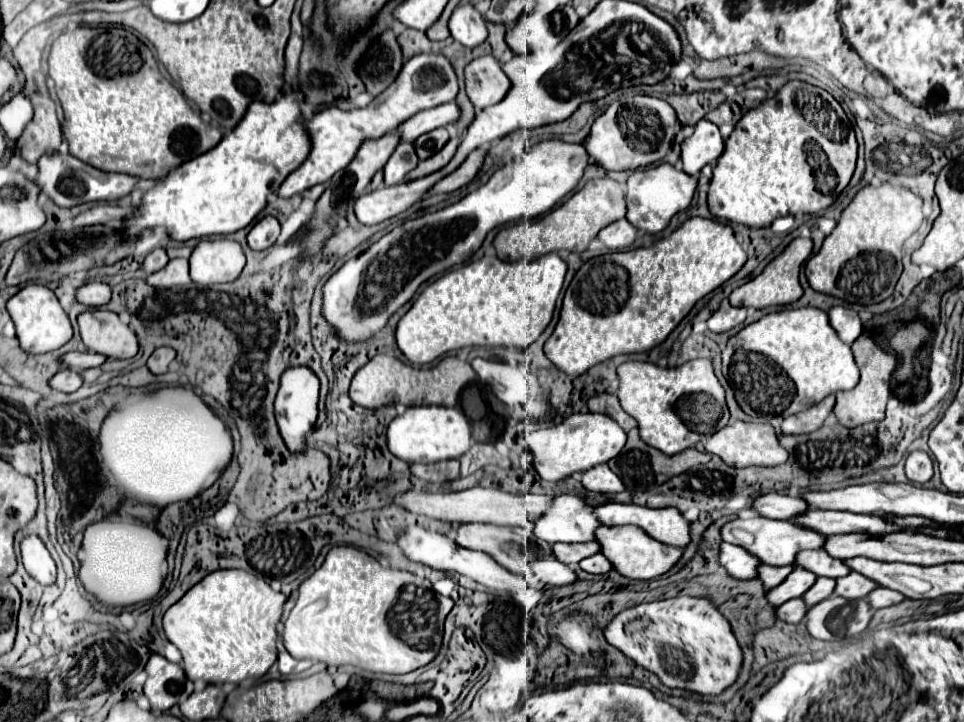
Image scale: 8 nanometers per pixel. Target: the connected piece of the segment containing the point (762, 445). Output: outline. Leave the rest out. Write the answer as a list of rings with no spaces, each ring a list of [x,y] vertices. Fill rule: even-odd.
[[[730,422],[720,432],[716,432],[706,444],[710,454],[720,456],[728,466],[746,468],[746,466],[780,466],[788,460],[788,452],[778,444],[776,432],[770,424],[748,424],[748,422]]]

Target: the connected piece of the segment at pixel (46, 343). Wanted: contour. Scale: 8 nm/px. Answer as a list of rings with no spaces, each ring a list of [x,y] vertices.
[[[28,284],[16,296],[8,300],[8,312],[16,324],[16,336],[20,348],[28,354],[46,354],[62,348],[72,338],[72,324],[68,314],[62,310],[56,294],[42,284]]]

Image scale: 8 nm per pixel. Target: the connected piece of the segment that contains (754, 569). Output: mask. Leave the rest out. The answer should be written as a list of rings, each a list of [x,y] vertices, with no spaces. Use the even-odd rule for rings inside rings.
[[[726,542],[720,546],[720,566],[724,566],[728,574],[734,578],[740,578],[740,580],[756,578],[760,564],[762,562],[758,560],[758,556],[752,556],[740,546],[732,546]]]

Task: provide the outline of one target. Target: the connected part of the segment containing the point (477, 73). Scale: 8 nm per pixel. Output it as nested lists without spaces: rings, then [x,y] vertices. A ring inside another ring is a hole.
[[[480,56],[464,68],[466,96],[476,110],[500,102],[510,90],[510,80],[502,72],[500,64],[492,56]]]

